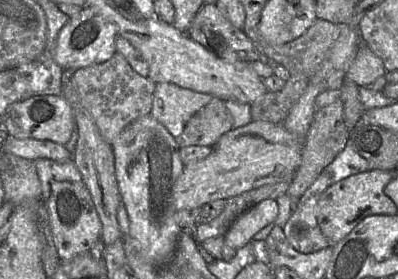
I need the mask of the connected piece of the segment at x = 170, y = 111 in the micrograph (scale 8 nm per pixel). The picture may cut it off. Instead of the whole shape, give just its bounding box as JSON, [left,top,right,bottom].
[151,82,215,138]

